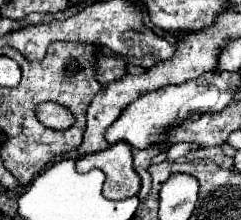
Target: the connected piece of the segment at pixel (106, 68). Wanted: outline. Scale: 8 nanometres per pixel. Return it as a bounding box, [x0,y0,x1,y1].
[96,45,128,83]

